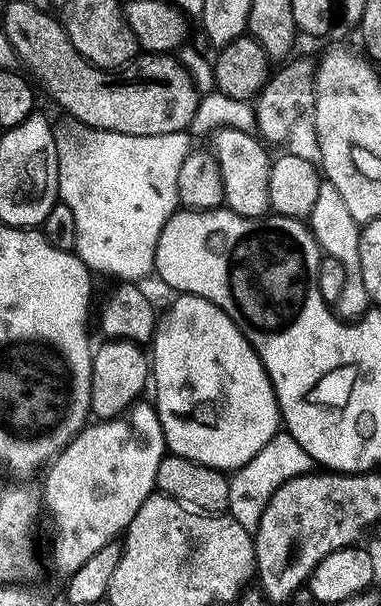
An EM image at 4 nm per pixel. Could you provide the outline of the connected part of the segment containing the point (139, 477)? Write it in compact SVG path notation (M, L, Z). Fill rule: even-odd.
M145 400L134 403L127 417L93 420L82 428L60 454L48 463L43 489L43 506L53 521L53 562L65 576L74 574L103 544L120 539L143 501L156 489L159 464L167 453L162 424L156 407Z

